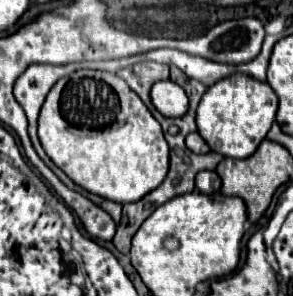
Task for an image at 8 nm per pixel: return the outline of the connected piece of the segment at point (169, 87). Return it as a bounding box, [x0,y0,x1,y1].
[151,80,189,118]

